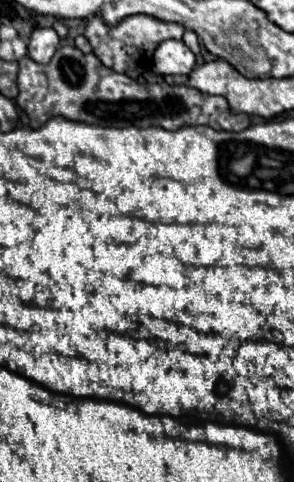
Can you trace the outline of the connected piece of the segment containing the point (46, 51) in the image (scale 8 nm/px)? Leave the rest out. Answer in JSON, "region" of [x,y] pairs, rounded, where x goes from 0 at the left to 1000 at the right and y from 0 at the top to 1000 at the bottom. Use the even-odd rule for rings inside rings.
{"region":[[[177,56],[116,60],[102,89],[95,89],[95,114],[122,131],[163,131],[177,122],[177,114],[190,110],[197,89],[204,89],[204,77],[190,73],[190,64]]]}

